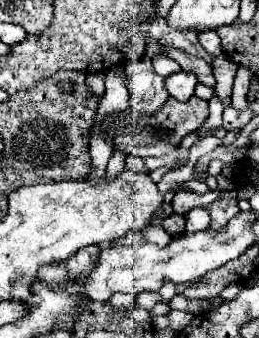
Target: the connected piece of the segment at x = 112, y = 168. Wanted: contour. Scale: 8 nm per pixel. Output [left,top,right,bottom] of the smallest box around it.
[107,152,125,180]

